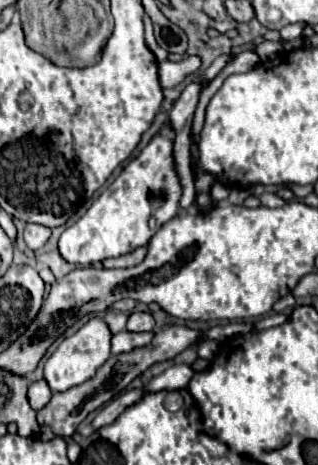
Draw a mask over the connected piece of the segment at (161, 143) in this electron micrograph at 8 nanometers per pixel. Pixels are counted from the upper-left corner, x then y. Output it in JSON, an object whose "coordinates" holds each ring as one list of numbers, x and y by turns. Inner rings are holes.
{"coordinates":[[165,123,149,145,119,173,119,177,93,201,87,213,59,239,59,253,65,261,89,267,107,257,121,257,139,247,149,245,157,229,179,213,179,199,183,193,179,173,173,157,175,129]]}

